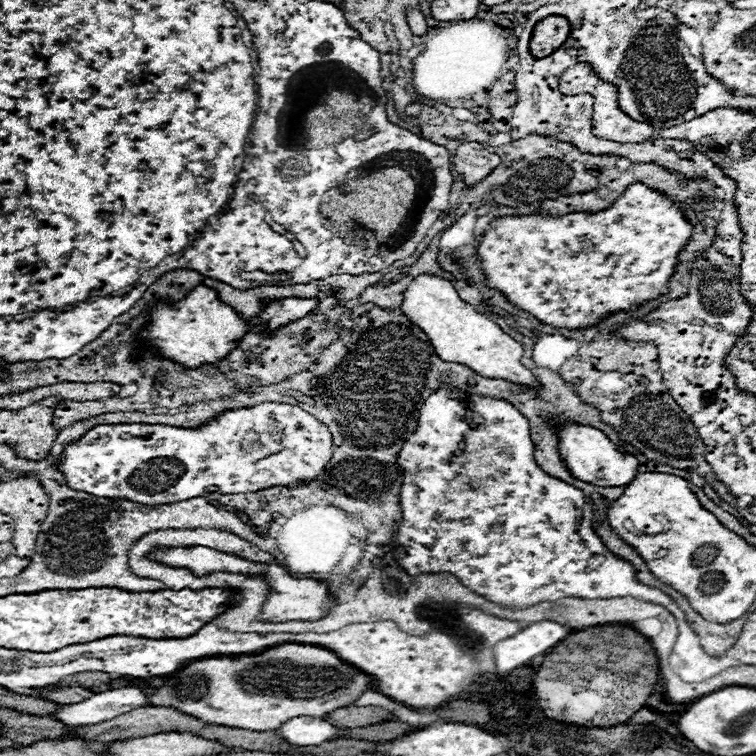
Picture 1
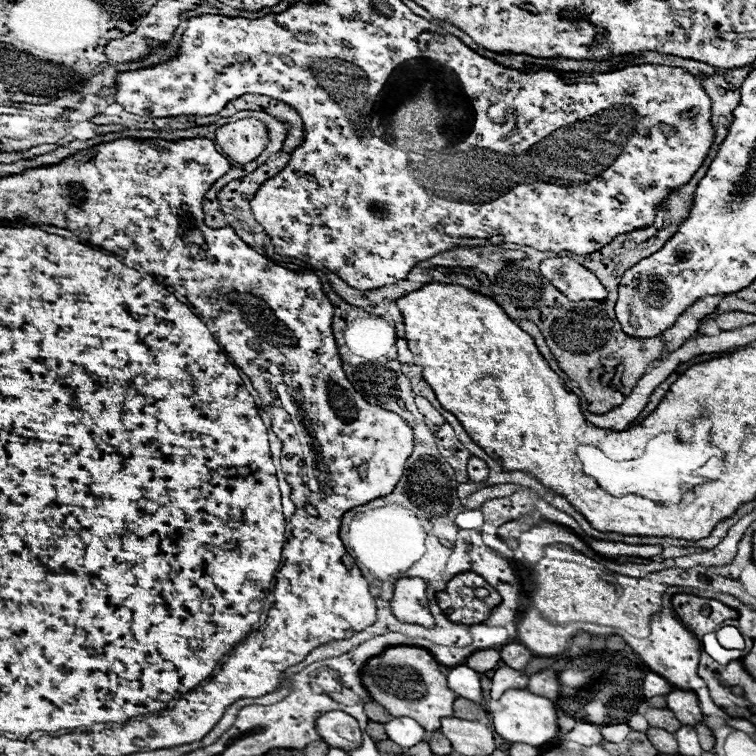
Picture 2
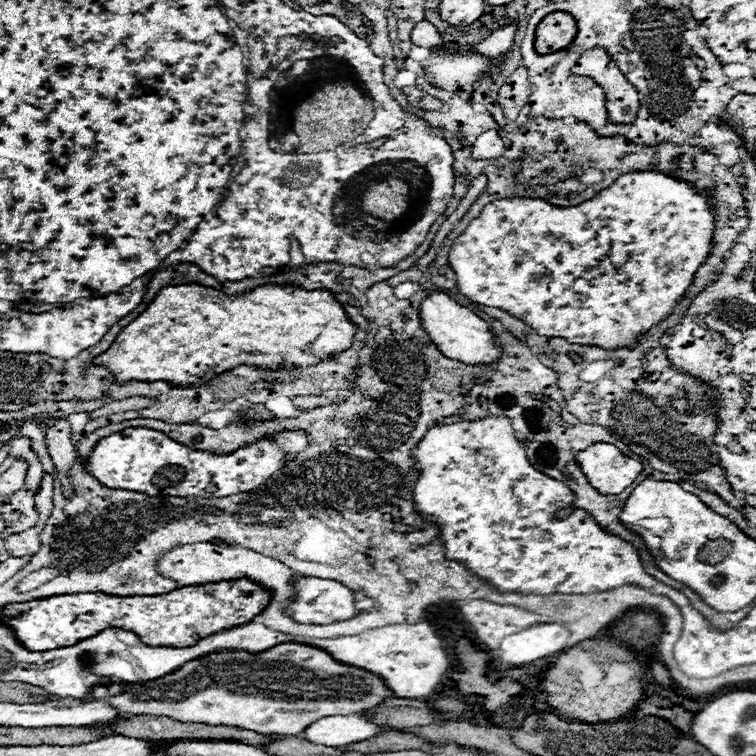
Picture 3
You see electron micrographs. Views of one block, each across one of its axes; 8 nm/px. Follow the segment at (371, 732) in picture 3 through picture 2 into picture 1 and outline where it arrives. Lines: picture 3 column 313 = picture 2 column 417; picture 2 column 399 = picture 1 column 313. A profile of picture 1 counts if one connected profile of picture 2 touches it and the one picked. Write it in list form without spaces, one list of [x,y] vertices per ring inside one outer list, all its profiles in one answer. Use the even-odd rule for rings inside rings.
[[[298,716],[290,718],[290,722],[284,722],[276,734],[282,734],[292,746],[312,746],[312,744],[322,744],[326,740],[338,738],[340,728],[332,726],[330,722],[322,718],[312,718],[312,716]]]

